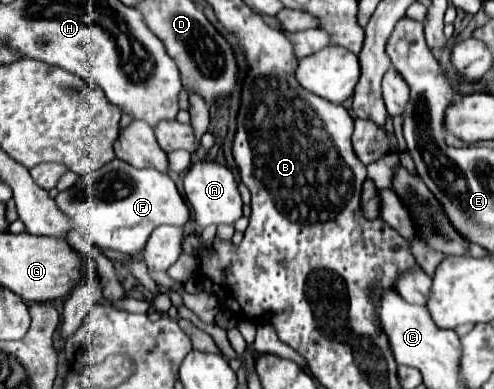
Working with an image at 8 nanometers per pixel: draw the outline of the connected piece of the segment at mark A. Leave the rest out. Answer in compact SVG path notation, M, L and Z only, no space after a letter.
M195 162L189 172L185 174L185 196L189 196L189 204L193 208L195 214L195 222L199 228L207 228L211 224L221 226L221 224L229 224L233 226L241 216L241 194L237 190L237 182L235 176L231 174L229 168L217 164L217 162Z

